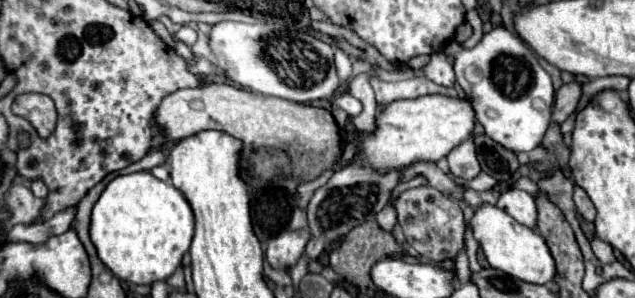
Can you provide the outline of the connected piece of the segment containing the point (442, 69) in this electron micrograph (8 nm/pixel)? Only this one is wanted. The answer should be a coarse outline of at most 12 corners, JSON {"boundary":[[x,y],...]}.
{"boundary":[[434,53],[424,77],[454,87],[455,73],[444,53]]}

